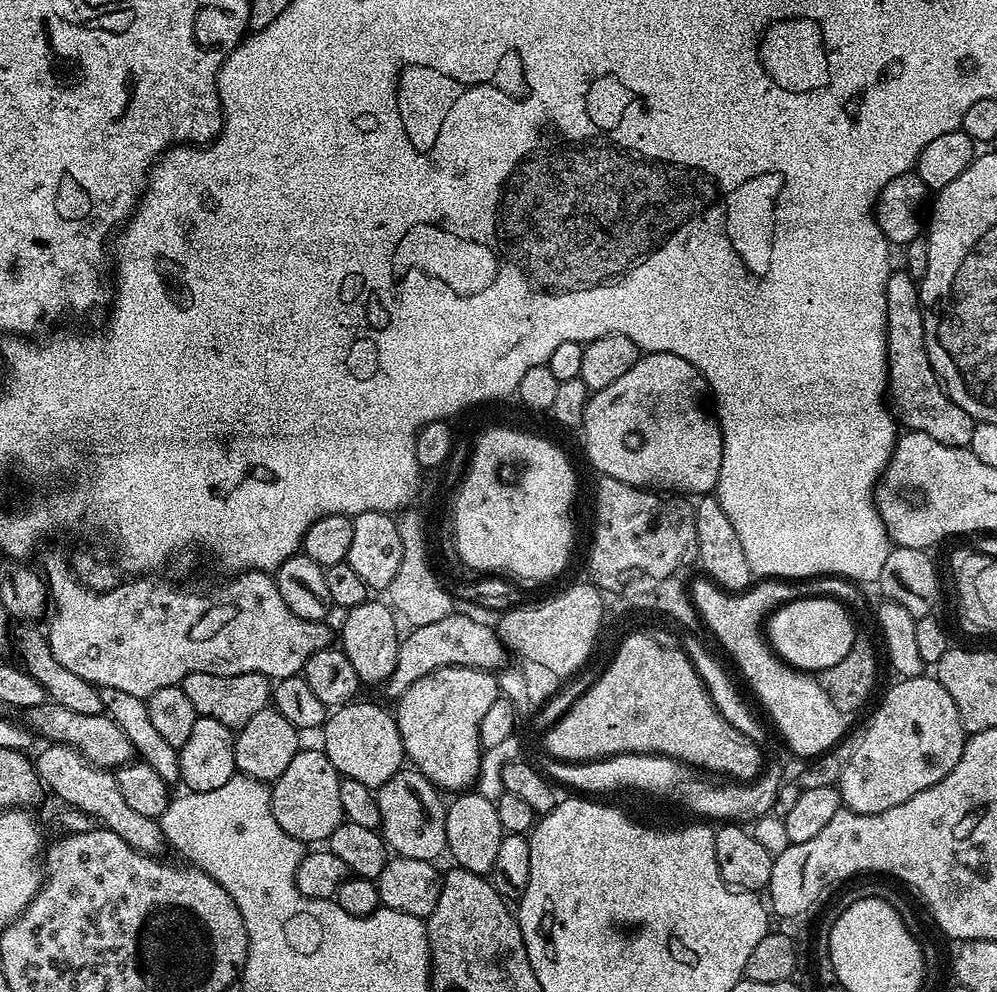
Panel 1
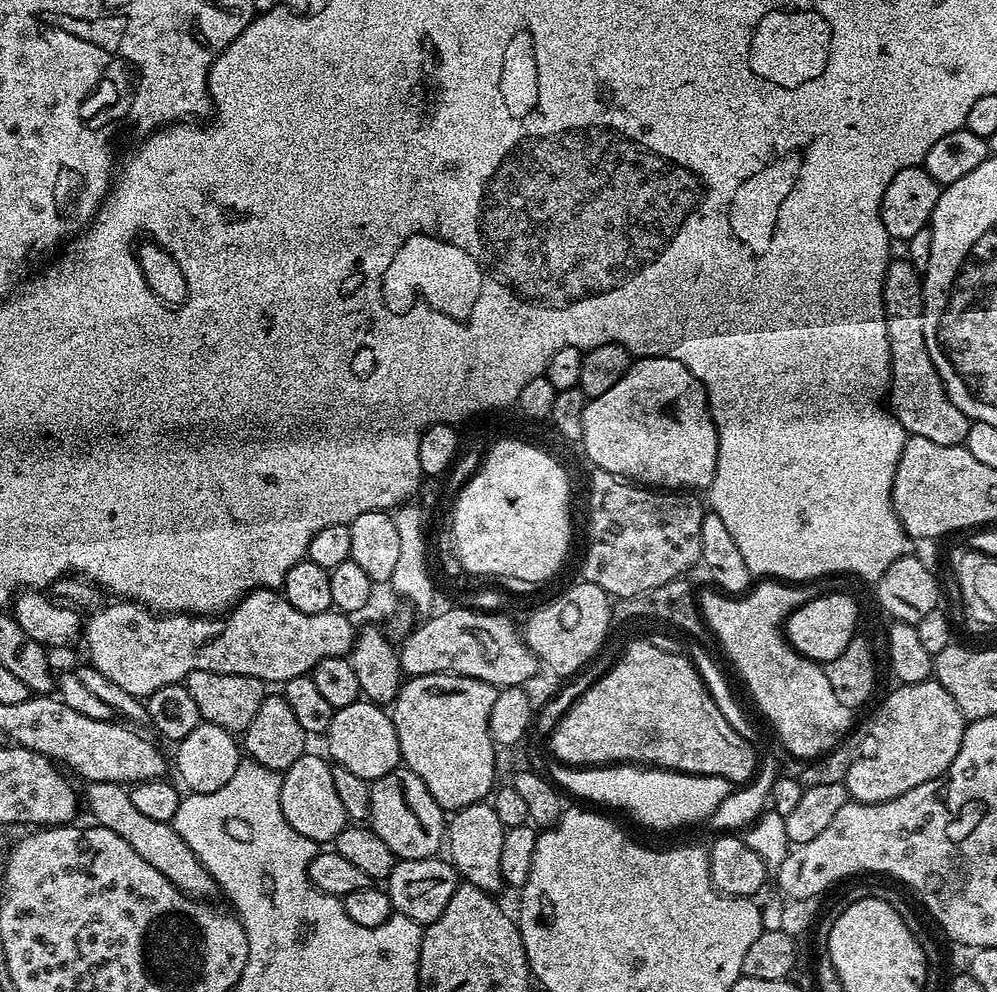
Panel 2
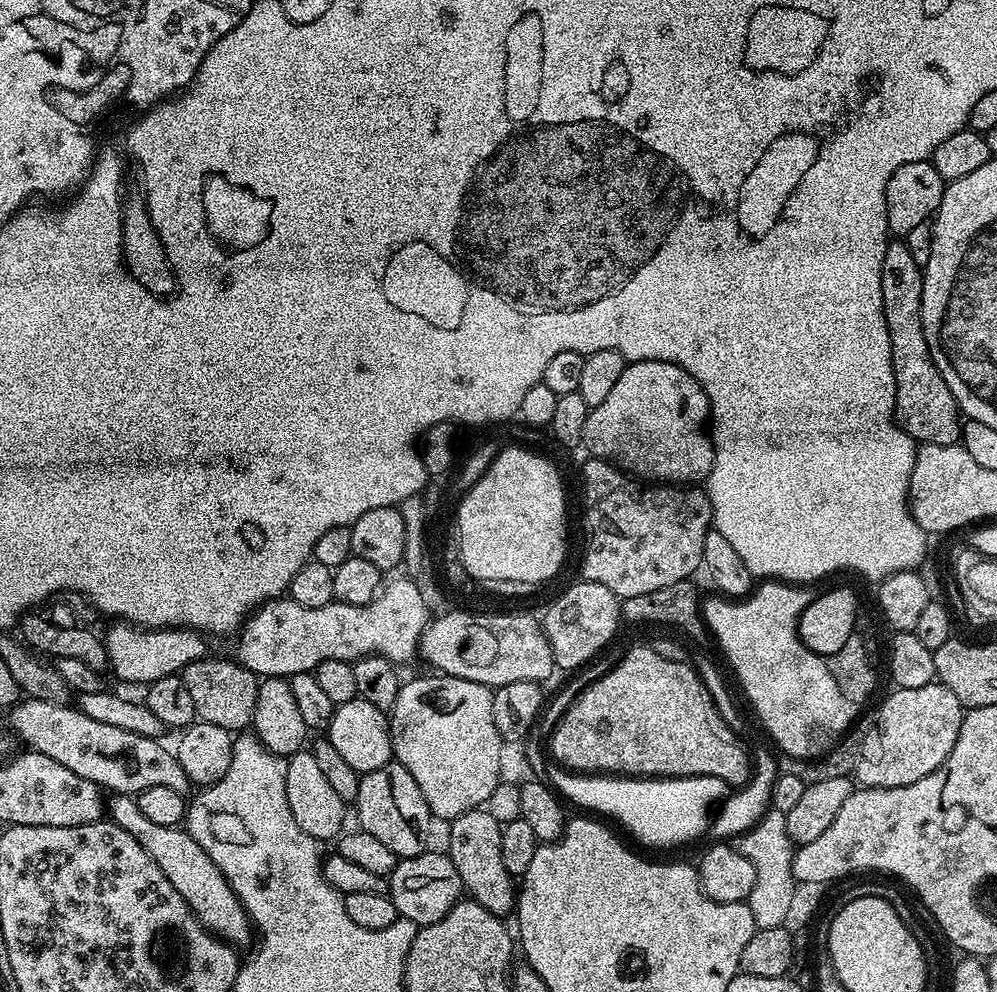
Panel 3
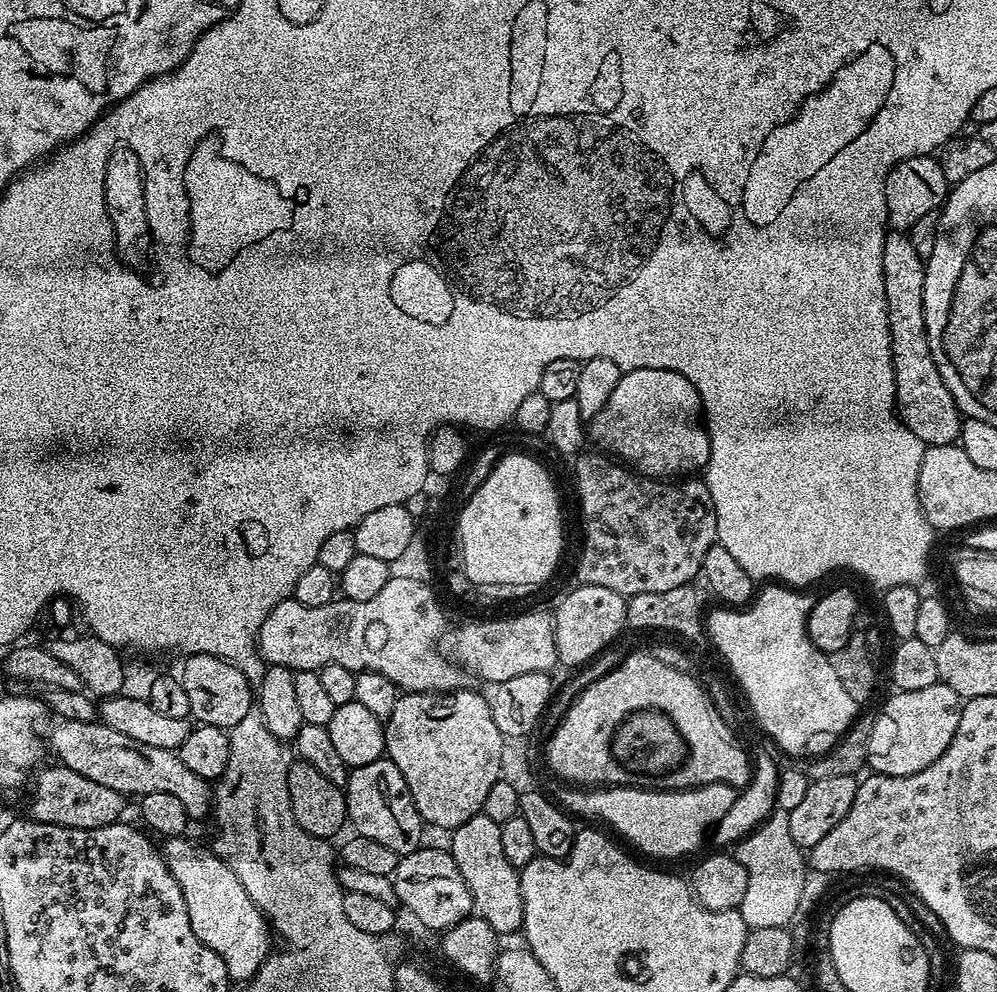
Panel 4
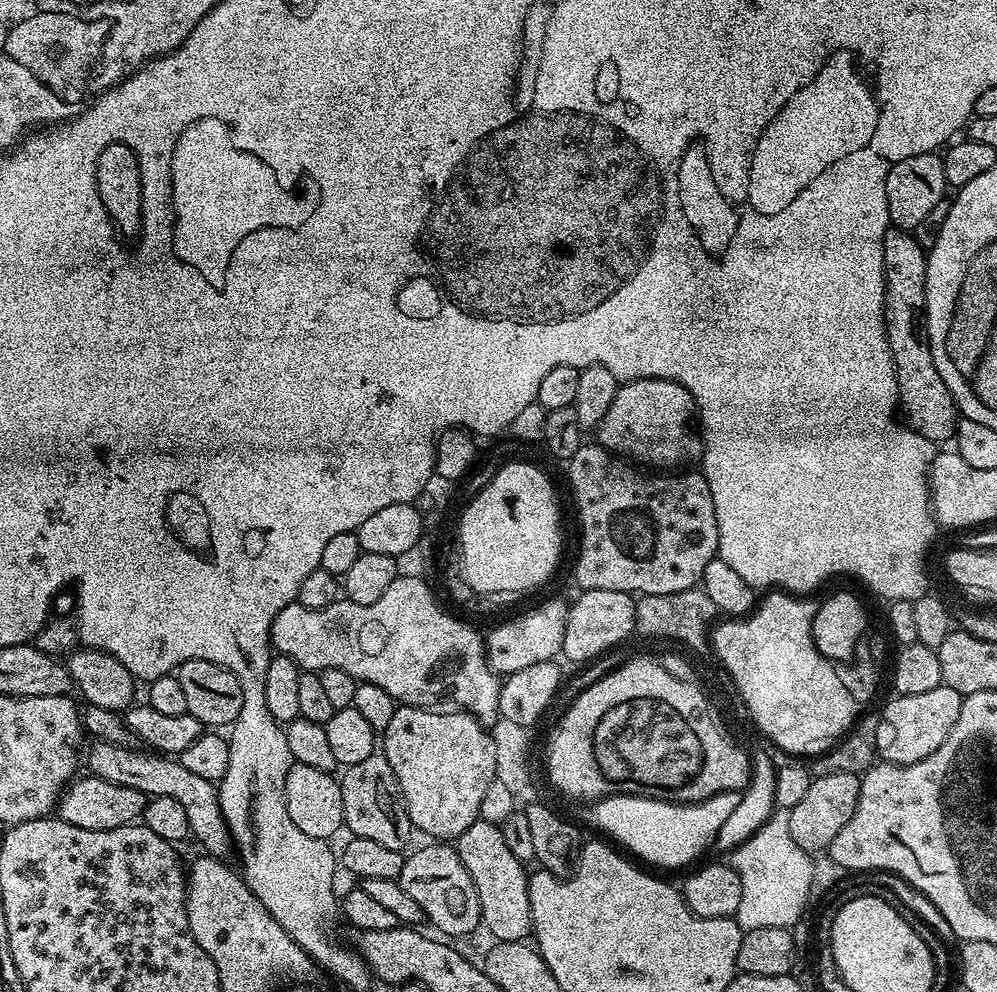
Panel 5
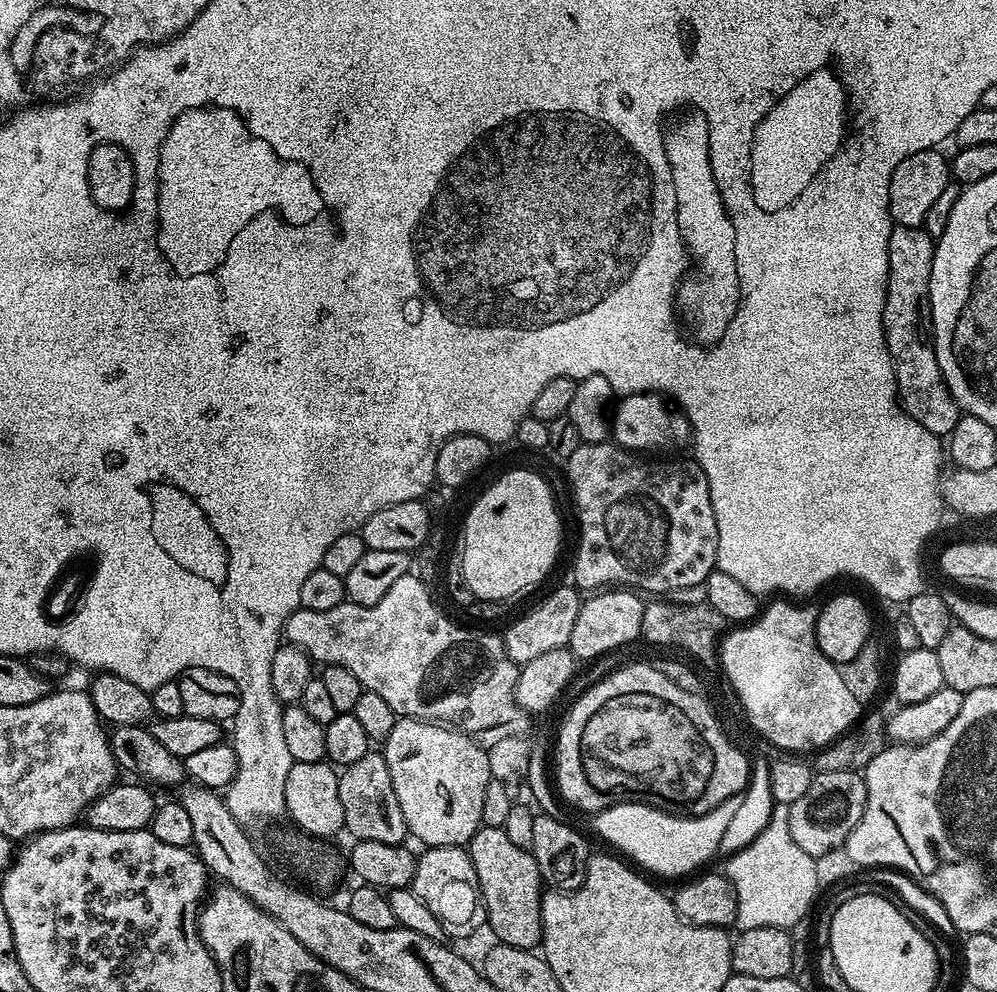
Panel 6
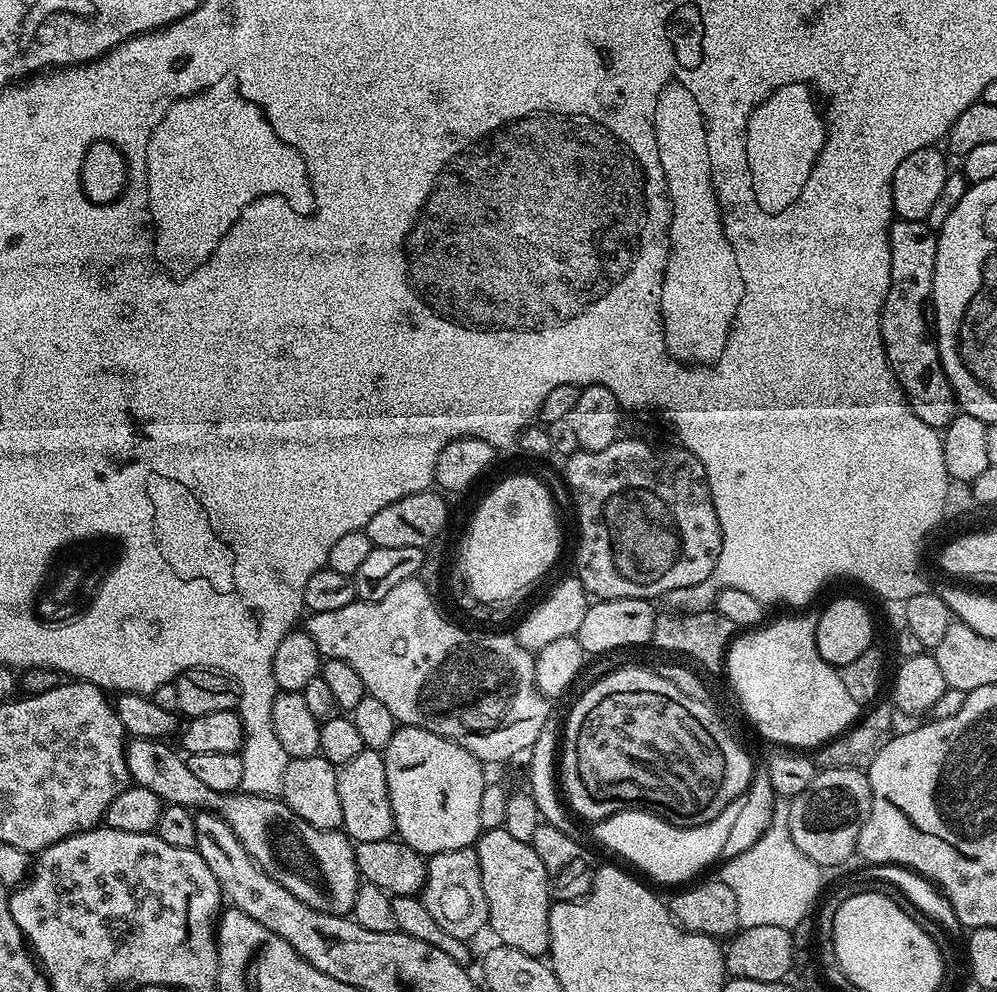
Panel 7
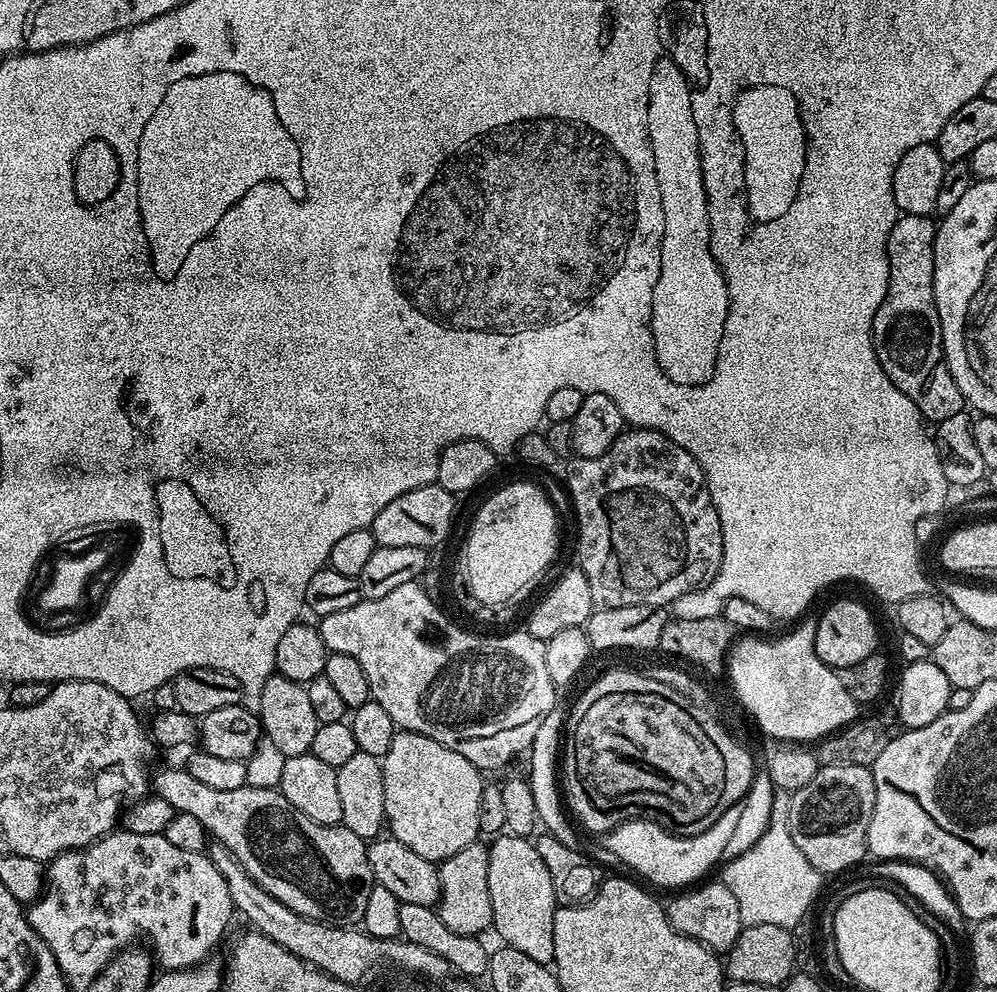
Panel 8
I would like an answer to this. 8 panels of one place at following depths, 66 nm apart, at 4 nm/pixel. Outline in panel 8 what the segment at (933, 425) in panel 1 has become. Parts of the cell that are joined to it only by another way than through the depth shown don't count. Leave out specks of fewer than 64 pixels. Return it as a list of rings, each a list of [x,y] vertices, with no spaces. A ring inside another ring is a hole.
[[[897,215],[888,239],[888,285],[872,323],[872,341],[882,370],[914,402],[928,422],[939,422],[965,411],[966,401],[944,357],[942,326],[934,298],[934,242],[937,221],[932,216]]]

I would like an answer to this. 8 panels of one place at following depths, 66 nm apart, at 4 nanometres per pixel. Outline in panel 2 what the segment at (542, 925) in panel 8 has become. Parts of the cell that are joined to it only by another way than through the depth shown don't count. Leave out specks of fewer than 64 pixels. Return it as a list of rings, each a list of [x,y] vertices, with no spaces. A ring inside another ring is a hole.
[[[481,802],[459,809],[456,816],[446,824],[447,859],[456,870],[457,877],[465,884],[475,886],[477,893],[496,892],[505,887],[502,878],[502,838],[506,831],[504,824],[498,822],[498,814],[494,814],[491,803]]]

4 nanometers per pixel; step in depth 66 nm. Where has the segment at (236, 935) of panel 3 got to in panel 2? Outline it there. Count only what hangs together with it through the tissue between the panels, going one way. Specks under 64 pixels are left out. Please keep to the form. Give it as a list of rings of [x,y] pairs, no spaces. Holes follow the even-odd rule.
[[[98,782],[97,784],[89,783],[85,788],[88,789],[85,792],[83,789],[82,796],[86,801],[86,808],[92,811],[92,816],[96,819],[93,821],[99,827],[114,830],[114,834],[126,838],[126,842],[130,842],[130,846],[134,846],[135,852],[145,862],[150,862],[150,866],[154,866],[154,870],[158,870],[158,874],[162,874],[162,878],[169,880],[179,892],[185,892],[186,895],[193,898],[208,898],[212,891],[214,893],[217,891],[218,885],[206,870],[206,866],[202,866],[202,862],[198,862],[194,850],[190,850],[190,846],[186,846],[186,842],[182,842],[182,838],[178,838],[178,834],[172,829],[171,824],[154,822],[151,818],[143,816],[130,803],[128,793],[121,785]]]

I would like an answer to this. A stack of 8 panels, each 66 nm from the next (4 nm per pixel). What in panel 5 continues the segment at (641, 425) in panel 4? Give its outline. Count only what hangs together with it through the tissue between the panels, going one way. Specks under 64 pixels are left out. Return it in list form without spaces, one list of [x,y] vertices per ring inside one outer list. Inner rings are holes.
[[[642,378],[621,383],[617,387],[614,402],[610,402],[606,418],[602,418],[602,422],[594,429],[594,436],[606,451],[627,458],[637,465],[651,466],[656,470],[672,470],[675,464],[688,464],[691,460],[701,459],[704,442],[696,425],[697,420],[696,399],[682,385],[662,378]]]

